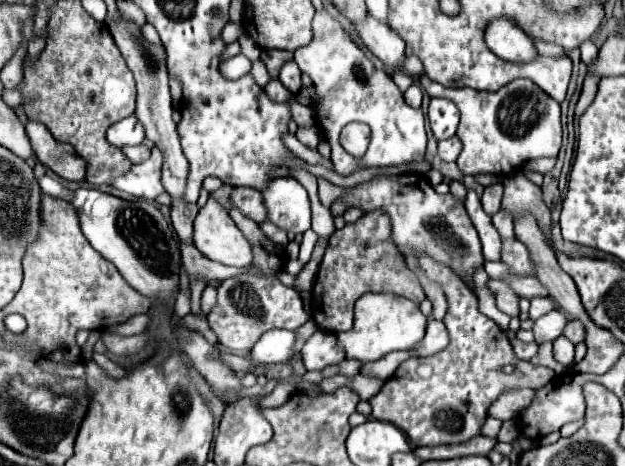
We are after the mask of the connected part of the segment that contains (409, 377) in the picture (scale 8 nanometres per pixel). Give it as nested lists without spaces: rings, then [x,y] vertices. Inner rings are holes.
[[[416,253],[416,257],[426,277],[438,283],[448,299],[444,325],[448,327],[450,343],[438,355],[406,359],[384,383],[380,393],[370,399],[372,415],[378,421],[388,421],[400,427],[418,447],[464,443],[480,435],[490,403],[502,391],[510,387],[542,387],[542,383],[548,383],[554,377],[554,371],[516,359],[506,333],[480,313],[476,293],[470,291],[450,267],[426,253]],[[506,363],[518,363],[518,371],[514,375],[502,373]]]

